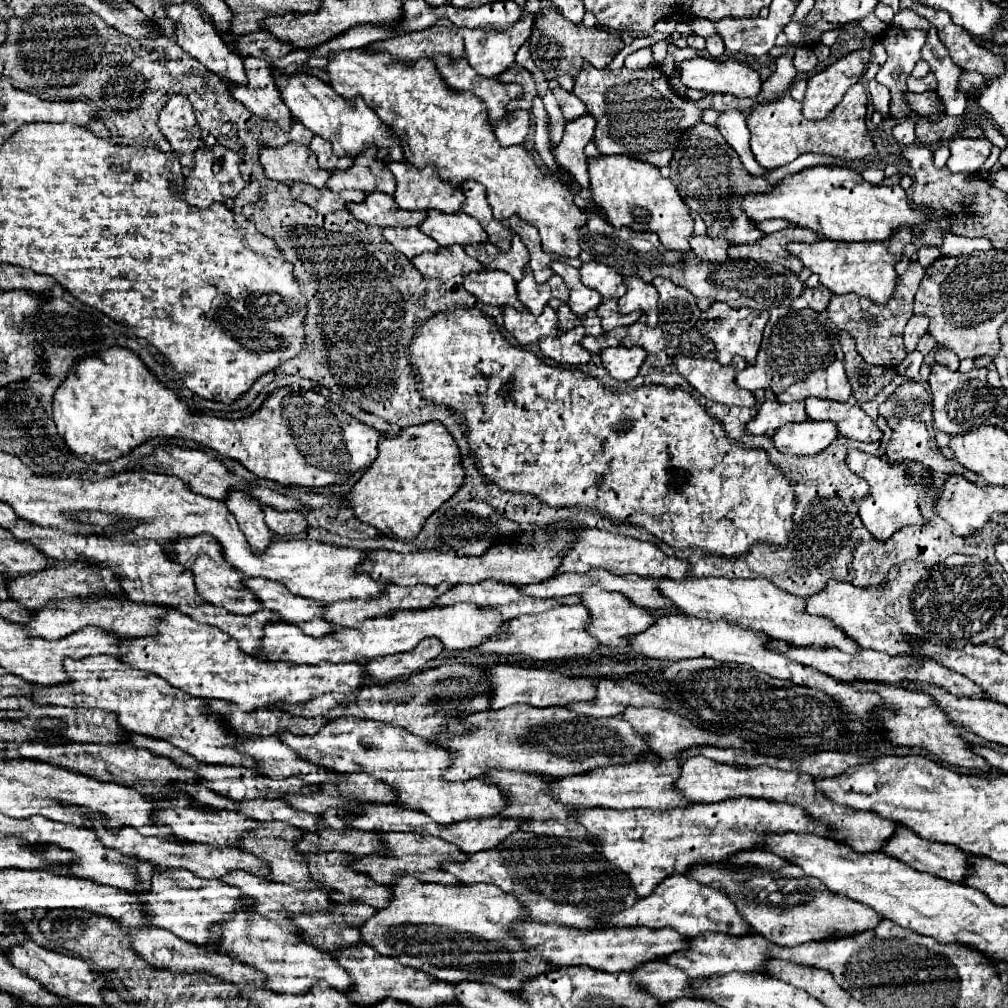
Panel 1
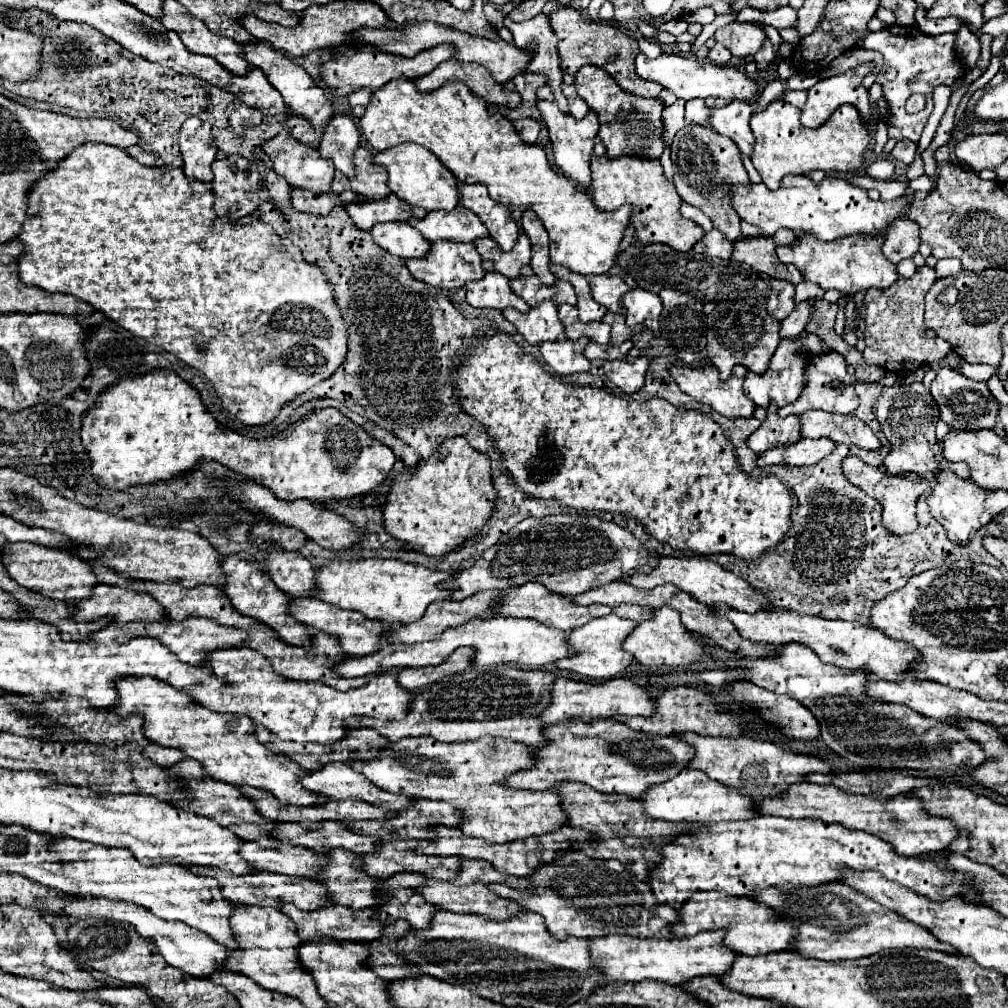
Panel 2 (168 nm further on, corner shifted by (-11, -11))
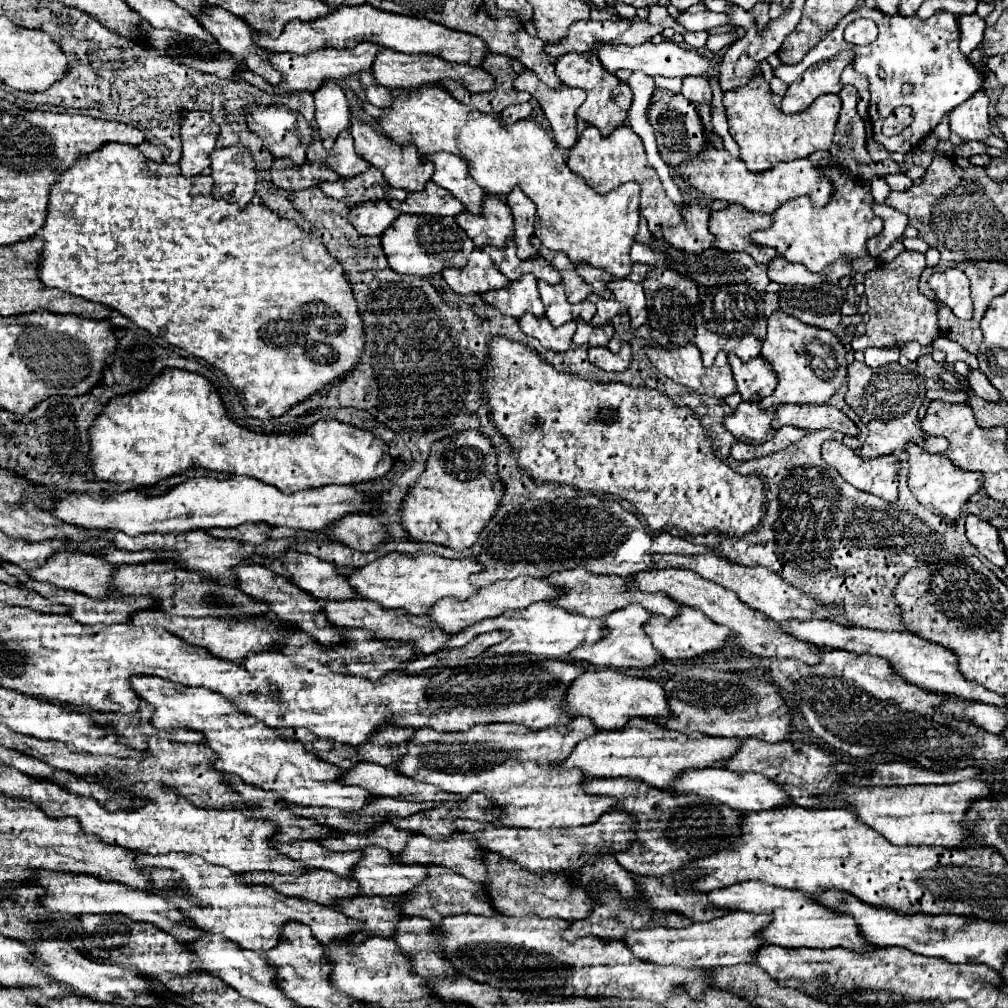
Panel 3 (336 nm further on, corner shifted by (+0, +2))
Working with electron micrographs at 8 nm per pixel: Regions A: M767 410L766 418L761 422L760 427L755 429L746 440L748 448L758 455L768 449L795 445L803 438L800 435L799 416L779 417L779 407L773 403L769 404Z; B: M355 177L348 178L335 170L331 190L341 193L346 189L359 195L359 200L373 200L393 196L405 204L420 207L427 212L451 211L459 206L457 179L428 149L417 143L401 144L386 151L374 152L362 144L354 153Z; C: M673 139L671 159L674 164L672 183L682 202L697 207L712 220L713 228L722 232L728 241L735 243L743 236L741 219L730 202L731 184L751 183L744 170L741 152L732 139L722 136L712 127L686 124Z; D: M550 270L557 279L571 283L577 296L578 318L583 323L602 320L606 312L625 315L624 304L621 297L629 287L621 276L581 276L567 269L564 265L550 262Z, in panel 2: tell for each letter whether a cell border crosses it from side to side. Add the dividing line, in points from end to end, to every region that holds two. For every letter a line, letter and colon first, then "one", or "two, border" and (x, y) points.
A: one
B: two, border (374, 152), (371, 160), (384, 168), (387, 173), (386, 184), (391, 193)
C: one
D: two, border (588, 277), (588, 287), (591, 296), (607, 310)

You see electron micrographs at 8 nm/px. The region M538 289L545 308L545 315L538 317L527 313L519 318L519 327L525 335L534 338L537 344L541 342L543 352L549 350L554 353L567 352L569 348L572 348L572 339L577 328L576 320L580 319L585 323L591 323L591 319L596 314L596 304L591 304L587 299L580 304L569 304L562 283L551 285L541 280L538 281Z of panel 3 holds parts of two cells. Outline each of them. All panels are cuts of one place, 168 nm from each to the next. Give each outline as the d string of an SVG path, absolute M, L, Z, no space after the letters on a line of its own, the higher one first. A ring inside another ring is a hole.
M541 280L538 281L538 289L545 308L544 316L555 327L578 319L591 323L596 314L596 304L591 304L587 299L580 304L569 304L562 283L551 285Z
M528 313L521 316L518 321L525 335L534 338L537 344L541 342L543 352L551 350L554 353L562 353L572 348L572 339L577 328L576 321L555 327L546 316L538 317Z

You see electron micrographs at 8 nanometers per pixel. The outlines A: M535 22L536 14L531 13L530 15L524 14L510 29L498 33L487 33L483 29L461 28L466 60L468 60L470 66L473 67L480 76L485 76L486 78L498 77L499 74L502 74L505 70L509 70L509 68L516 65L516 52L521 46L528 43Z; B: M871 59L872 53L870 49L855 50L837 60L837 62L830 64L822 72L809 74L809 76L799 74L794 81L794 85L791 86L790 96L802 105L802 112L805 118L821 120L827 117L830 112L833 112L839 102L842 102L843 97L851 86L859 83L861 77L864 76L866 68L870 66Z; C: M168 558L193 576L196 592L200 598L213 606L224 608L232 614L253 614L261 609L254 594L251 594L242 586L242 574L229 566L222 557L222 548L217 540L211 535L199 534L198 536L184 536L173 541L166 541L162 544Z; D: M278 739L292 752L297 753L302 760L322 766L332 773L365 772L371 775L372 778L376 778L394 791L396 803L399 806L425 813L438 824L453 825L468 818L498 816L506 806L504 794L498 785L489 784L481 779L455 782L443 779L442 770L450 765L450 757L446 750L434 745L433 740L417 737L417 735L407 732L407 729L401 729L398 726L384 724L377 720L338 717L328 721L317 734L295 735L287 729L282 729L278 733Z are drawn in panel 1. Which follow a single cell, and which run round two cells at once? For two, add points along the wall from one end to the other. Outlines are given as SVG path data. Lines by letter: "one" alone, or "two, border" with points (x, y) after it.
A: one
B: two, border (807, 76), (806, 89), (801, 104)
C: one
D: one

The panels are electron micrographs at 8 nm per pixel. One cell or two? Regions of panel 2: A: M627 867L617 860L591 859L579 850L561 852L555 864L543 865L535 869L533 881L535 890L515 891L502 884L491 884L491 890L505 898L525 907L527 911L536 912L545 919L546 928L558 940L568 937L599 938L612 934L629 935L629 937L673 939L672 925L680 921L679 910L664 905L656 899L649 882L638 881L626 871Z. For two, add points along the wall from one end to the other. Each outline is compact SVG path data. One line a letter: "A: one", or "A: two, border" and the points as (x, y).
A: one

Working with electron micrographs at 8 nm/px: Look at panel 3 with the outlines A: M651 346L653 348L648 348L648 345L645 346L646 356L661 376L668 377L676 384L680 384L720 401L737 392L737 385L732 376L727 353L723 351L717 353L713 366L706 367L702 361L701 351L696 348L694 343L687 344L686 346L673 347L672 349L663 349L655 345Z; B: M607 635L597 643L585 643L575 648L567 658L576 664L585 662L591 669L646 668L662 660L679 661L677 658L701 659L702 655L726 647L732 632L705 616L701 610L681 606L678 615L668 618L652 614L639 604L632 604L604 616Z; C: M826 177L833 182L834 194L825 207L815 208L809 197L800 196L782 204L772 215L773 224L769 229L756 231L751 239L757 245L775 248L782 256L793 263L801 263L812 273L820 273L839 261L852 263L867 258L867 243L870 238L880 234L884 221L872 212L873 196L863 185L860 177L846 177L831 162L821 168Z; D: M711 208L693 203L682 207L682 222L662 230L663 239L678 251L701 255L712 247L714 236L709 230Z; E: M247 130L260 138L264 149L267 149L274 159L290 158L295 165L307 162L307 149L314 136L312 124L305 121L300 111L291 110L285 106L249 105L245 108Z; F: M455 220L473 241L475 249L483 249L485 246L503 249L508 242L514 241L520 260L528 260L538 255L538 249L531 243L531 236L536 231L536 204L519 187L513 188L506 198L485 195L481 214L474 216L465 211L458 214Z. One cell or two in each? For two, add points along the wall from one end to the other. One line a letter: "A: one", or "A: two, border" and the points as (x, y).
A: one
B: two, border (652, 615), (644, 623), (643, 630), (652, 646), (663, 659)
C: one
D: one
E: one
F: two, border (505, 198), (505, 203), (512, 216), (514, 240)

